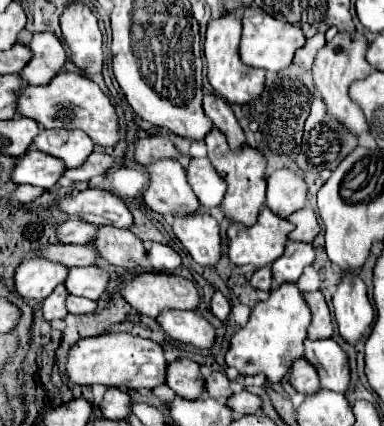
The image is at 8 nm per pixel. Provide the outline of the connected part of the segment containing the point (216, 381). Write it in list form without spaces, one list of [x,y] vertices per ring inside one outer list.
[[[214,372],[214,374],[206,376],[204,388],[212,398],[218,398],[218,400],[226,400],[232,394],[230,382],[228,382],[226,374],[222,374],[222,372]]]

